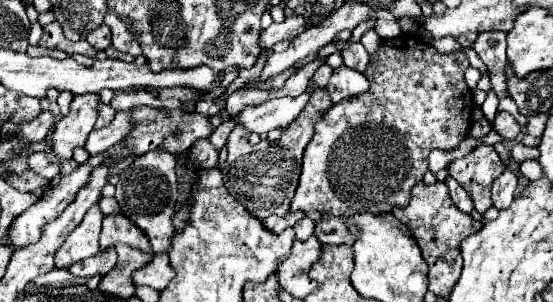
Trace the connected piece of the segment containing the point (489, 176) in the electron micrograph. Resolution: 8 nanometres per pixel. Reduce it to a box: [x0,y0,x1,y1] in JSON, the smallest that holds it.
[447,145,507,213]

